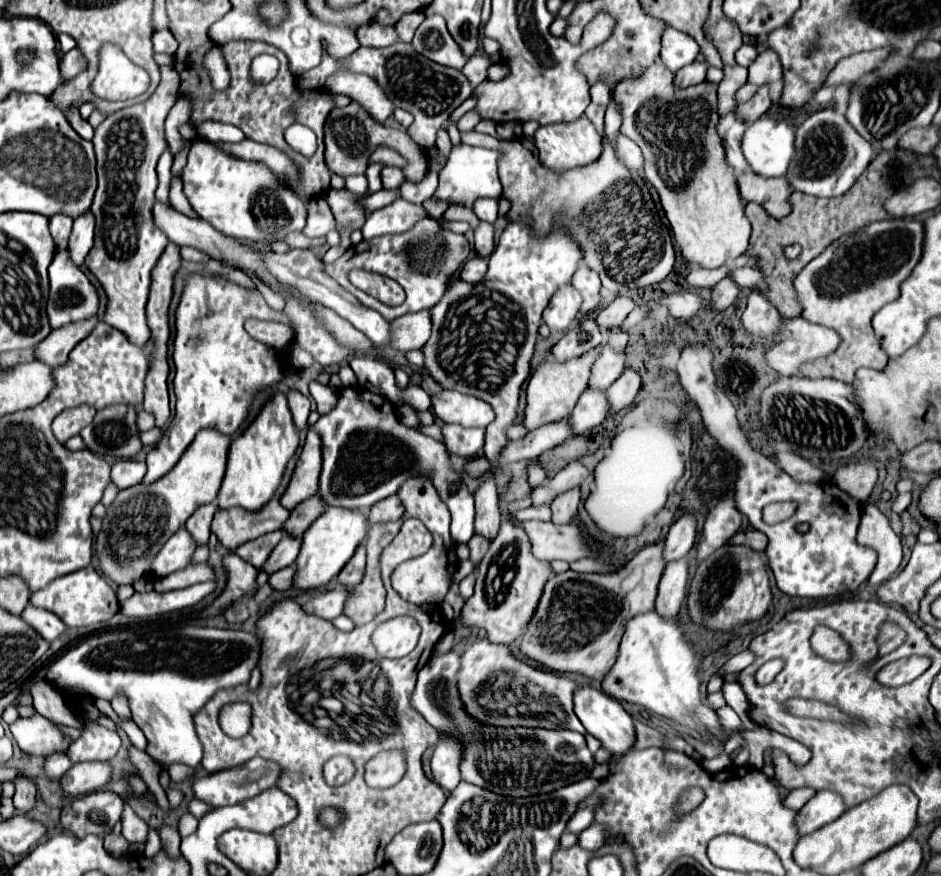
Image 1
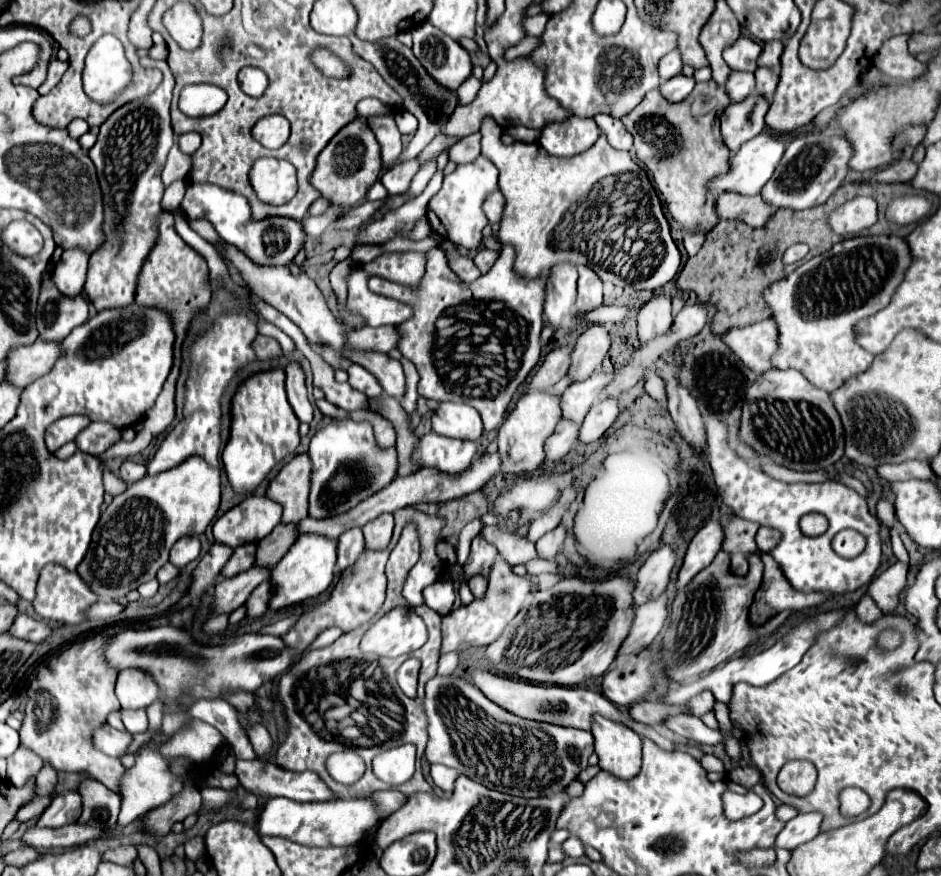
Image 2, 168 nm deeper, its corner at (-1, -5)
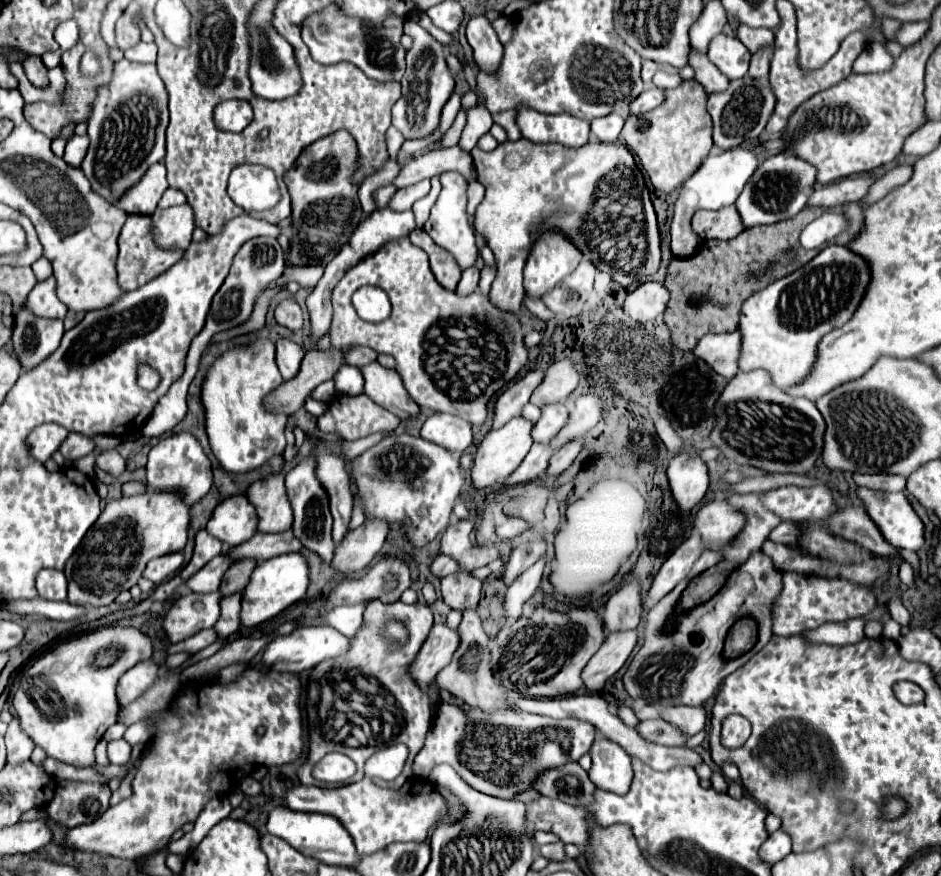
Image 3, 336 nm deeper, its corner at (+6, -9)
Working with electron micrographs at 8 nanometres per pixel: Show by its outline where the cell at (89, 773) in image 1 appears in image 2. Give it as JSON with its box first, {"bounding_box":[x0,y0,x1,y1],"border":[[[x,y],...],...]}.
{"bounding_box":[38,792,82,828],"border":[[[64,792],[52,800],[52,804],[42,812],[38,826],[60,828],[66,824],[74,824],[82,810],[82,796],[78,792]]]}

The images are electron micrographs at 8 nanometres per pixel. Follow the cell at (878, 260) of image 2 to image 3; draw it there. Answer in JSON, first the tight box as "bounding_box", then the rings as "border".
{"bounding_box":[739,246,869,388],"border":[[[827,246],[811,262],[797,272],[769,284],[743,302],[739,318],[741,350],[739,370],[767,370],[779,388],[793,386],[805,378],[813,358],[817,358],[817,342],[831,330],[843,326],[869,284],[867,262],[851,254],[845,246]]]}

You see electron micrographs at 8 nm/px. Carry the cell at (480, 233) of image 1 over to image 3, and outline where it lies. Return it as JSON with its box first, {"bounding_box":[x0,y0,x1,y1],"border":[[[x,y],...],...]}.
{"bounding_box":[455,266,479,296],"border":[[[473,266],[473,268],[469,268],[469,270],[465,270],[461,274],[461,280],[459,280],[455,292],[459,296],[467,296],[467,294],[471,294],[471,292],[477,290],[477,284],[479,284],[479,270]]]}

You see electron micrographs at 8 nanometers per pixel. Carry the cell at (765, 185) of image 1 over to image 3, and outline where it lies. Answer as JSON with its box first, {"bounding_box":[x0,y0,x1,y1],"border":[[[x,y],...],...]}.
{"bounding_box":[691,206,745,240],"border":[[[725,206],[723,210],[717,212],[699,210],[697,214],[693,214],[691,228],[703,240],[711,240],[711,238],[731,240],[745,230],[741,226],[741,220],[737,218],[735,206]]]}

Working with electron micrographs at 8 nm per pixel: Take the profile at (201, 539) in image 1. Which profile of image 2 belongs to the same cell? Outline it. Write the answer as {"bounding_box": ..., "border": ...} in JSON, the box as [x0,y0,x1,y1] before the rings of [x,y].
{"bounding_box":[170,536,200,568],"border":[[[184,536],[180,538],[174,546],[172,546],[172,554],[170,554],[170,562],[178,568],[194,562],[200,556],[200,538],[198,536]]]}

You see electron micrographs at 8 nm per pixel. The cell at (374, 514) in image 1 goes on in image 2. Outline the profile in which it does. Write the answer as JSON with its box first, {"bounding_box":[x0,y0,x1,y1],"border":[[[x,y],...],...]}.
{"bounding_box":[362,514,394,550],"border":[[[382,514],[380,518],[368,522],[362,528],[364,540],[366,540],[366,548],[380,550],[382,546],[386,546],[390,542],[390,538],[392,538],[392,528],[394,528],[392,514]]]}

